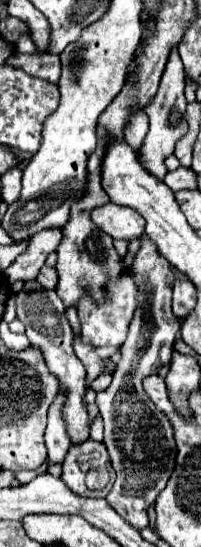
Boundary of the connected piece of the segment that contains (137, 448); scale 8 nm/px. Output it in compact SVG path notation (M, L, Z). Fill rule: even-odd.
M141 237L141 249L133 261L133 279L141 287L141 307L133 317L129 337L121 347L123 359L117 365L117 375L109 389L97 393L97 407L105 421L105 447L111 455L113 469L117 473L115 485L107 495L107 503L137 531L149 527L147 509L155 503L157 495L165 489L171 471L175 469L177 447L169 437L169 419L159 411L141 387L145 375L157 373L157 369L171 359L173 343L181 327L179 319L171 311L171 289L175 275L157 247Z

